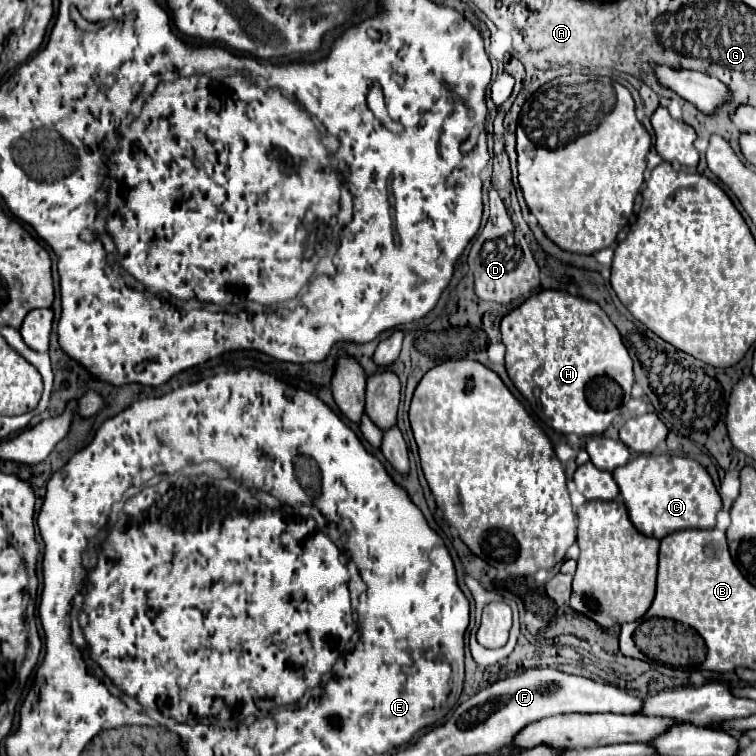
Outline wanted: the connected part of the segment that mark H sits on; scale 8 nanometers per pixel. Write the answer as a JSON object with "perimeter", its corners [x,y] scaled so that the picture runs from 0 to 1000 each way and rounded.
{"perimeter":[[[717,384],[664,421],[664,452],[669,458],[669,489],[688,521],[712,537],[725,563],[741,574],[788,577],[799,574],[807,558],[820,548],[839,508],[836,474],[823,455],[820,439],[802,413],[780,397],[743,384]]]}

